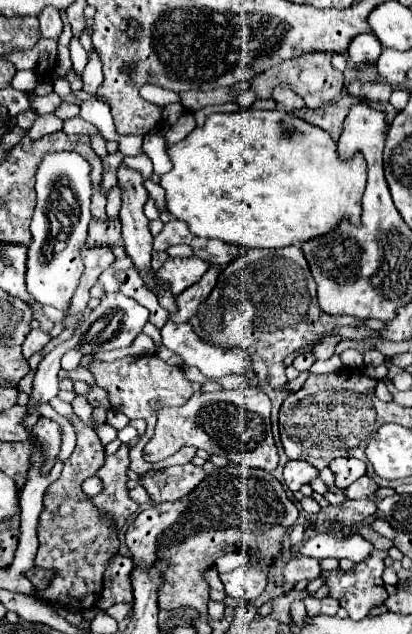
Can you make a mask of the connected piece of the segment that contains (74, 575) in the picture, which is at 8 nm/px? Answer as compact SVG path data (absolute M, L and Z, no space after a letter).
M54 397L49 401L52 408L73 423L73 429L77 433L77 447L73 455L63 463L61 477L49 485L45 495L45 509L39 517L37 527L37 539L39 549L35 555L35 565L57 571L55 579L51 579L51 585L45 591L39 591L47 601L69 605L71 609L89 609L97 605L101 589L103 589L103 573L109 565L109 561L119 553L119 537L117 527L113 525L113 519L93 505L93 501L81 491L81 483L87 477L93 477L97 469L103 465L105 459L105 447L93 427L83 423L73 413L70 403Z

